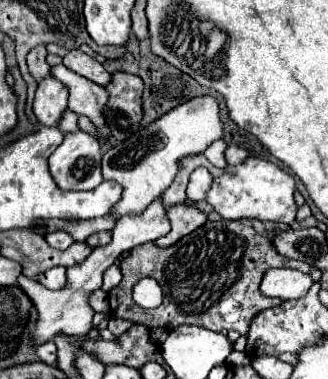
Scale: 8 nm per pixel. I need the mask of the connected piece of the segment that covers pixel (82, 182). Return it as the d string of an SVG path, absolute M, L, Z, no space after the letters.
M77 130L65 134L61 146L49 156L49 172L61 190L93 190L101 178L101 144Z

